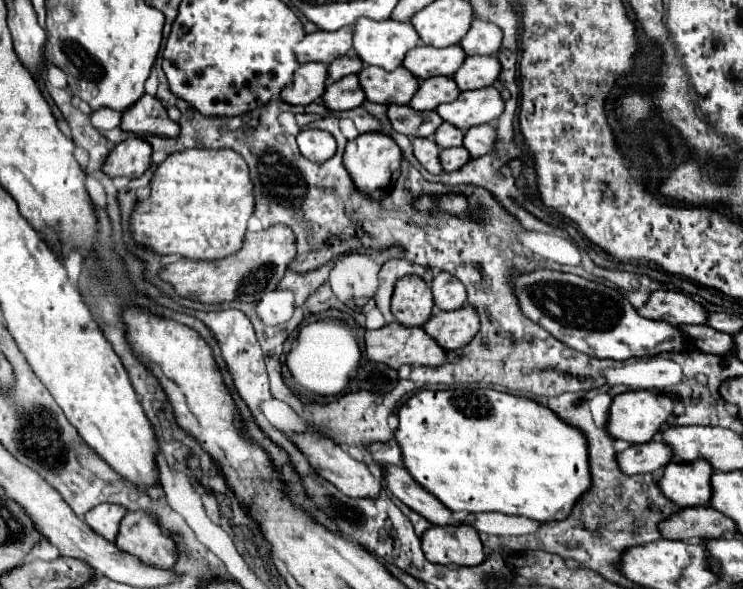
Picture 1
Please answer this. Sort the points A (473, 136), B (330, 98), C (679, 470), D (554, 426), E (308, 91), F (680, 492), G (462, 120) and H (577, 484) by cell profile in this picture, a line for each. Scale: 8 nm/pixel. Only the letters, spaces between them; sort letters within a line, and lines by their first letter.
A
B
C F
D H
E
G

